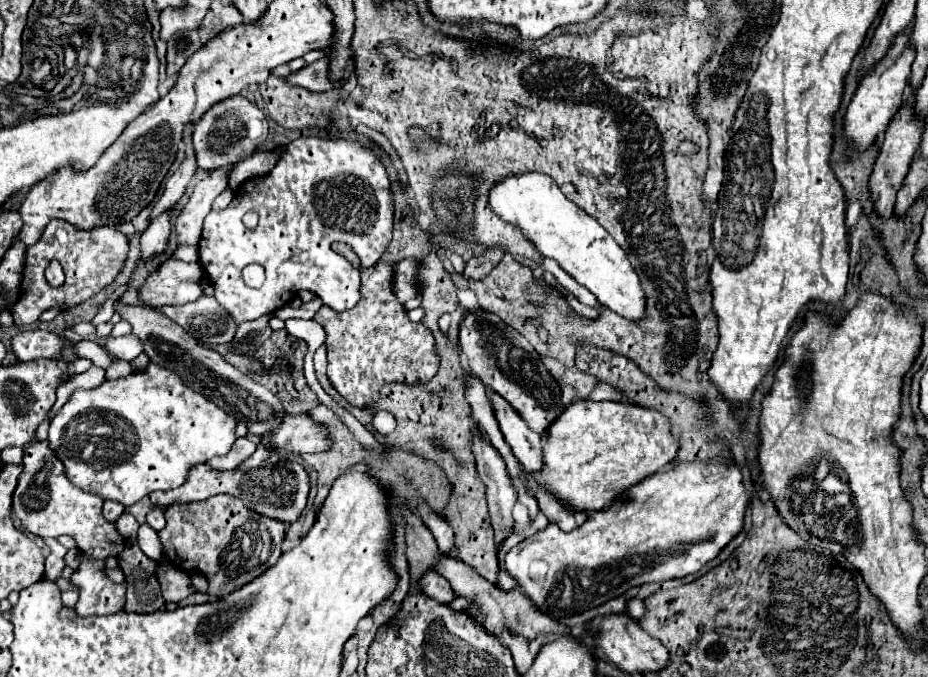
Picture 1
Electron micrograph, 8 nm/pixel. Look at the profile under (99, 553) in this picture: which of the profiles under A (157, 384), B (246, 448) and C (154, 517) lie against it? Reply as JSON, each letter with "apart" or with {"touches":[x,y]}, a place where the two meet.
{"A":{"touches":[68,477]},"B":"apart","C":"apart"}

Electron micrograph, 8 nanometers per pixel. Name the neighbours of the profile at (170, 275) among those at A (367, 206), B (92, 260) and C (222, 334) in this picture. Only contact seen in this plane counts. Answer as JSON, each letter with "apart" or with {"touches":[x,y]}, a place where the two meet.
{"A":{"touches":[202,266]},"B":"apart","C":{"touches":[182,304]}}

